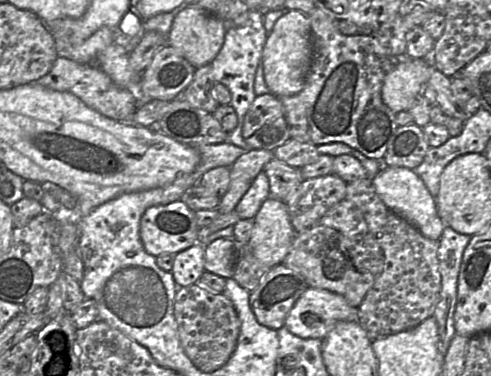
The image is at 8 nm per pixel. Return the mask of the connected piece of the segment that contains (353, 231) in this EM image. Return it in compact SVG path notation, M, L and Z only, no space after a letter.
M343 199L312 227L295 234L283 264L301 274L309 286L342 295L358 308L383 271L384 255L362 212Z

